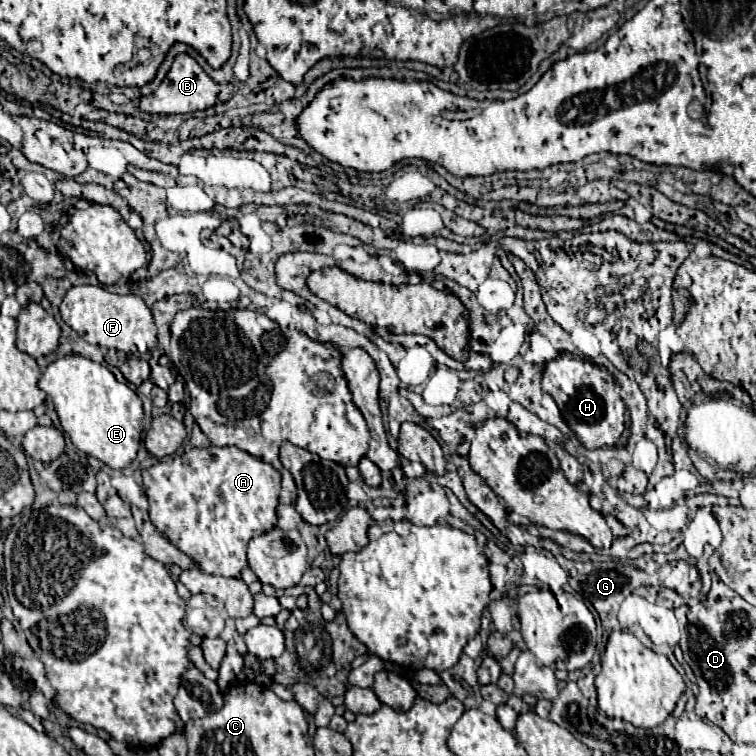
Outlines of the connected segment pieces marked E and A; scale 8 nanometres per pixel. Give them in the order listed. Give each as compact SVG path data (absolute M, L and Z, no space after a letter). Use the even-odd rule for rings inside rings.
M69 354L57 358L45 368L39 378L39 388L51 396L63 432L81 452L117 470L135 460L143 432L143 406L135 390L117 382L105 366L89 358Z
M209 446L209 448L189 448L181 450L155 466L141 472L143 490L149 500L149 516L155 528L169 538L181 552L185 552L193 562L207 574L215 576L237 576L245 566L245 550L253 536L259 536L273 526L277 526L275 508L279 504L281 474L267 462L253 458L251 454L235 446Z

